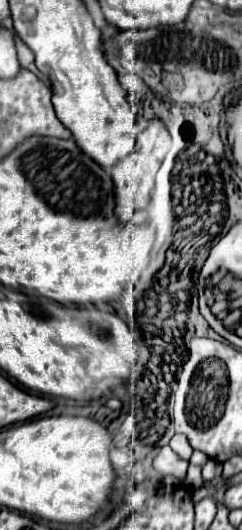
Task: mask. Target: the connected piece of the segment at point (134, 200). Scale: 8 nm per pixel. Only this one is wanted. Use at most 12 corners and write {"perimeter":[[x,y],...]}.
{"perimeter":[[160,118],[138,134],[134,178],[116,180],[120,222],[148,204],[170,134]]}

